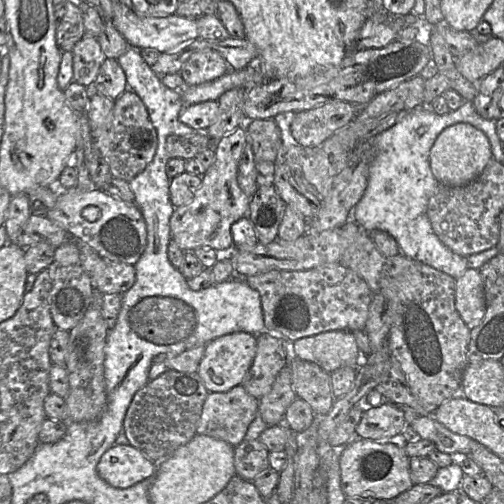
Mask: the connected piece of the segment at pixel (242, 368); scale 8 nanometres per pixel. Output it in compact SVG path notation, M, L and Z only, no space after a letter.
M235 332L215 338L205 346L205 352L197 373L209 392L227 392L235 386L242 385L250 369L257 350L256 335Z

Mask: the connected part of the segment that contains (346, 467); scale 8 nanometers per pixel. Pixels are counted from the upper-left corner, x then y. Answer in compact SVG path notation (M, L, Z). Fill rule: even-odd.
M354 437L339 451L341 488L346 497L393 500L414 484L409 469L410 458L401 441L378 443Z

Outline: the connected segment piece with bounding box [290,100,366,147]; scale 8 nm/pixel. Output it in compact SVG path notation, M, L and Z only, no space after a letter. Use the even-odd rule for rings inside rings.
M335 100L312 110L295 113L290 132L299 145L315 147L357 117L365 106Z

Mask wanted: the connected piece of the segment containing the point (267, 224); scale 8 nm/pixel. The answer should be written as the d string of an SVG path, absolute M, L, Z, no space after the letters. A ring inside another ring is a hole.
M274 184L257 186L250 198L247 218L254 227L259 243L268 244L277 238L285 205Z

